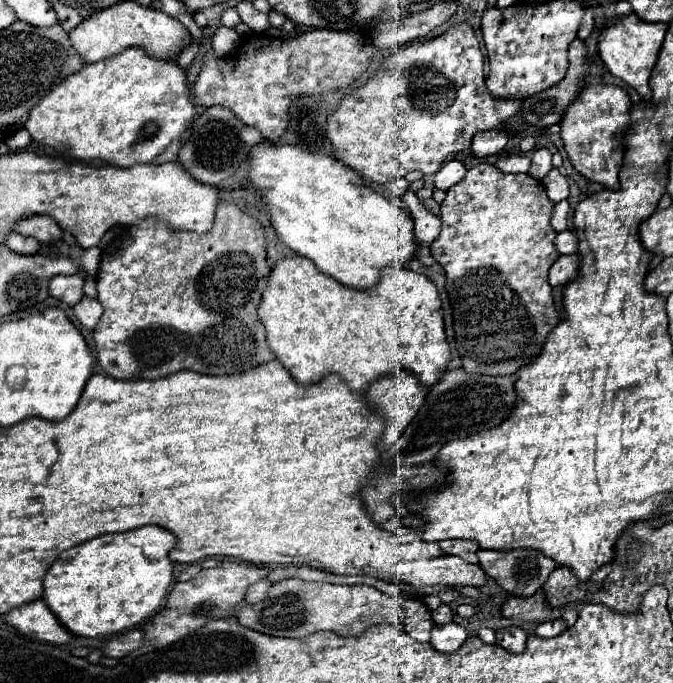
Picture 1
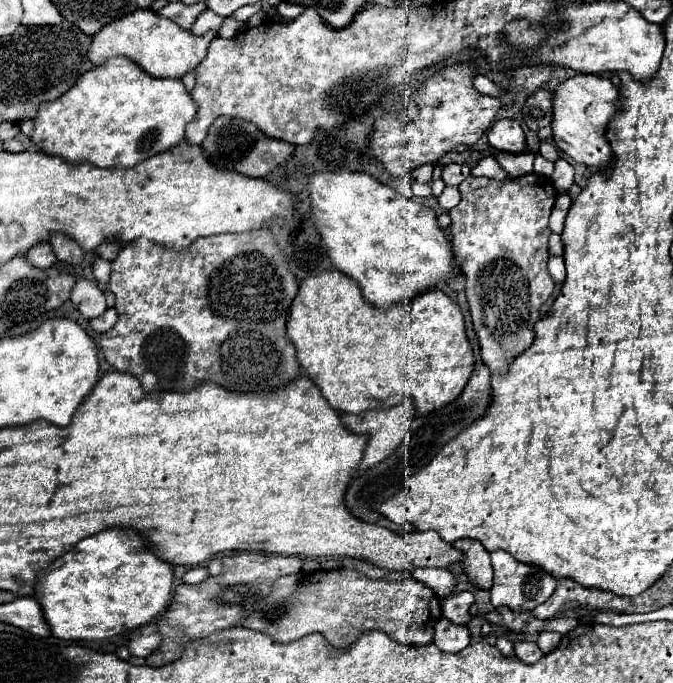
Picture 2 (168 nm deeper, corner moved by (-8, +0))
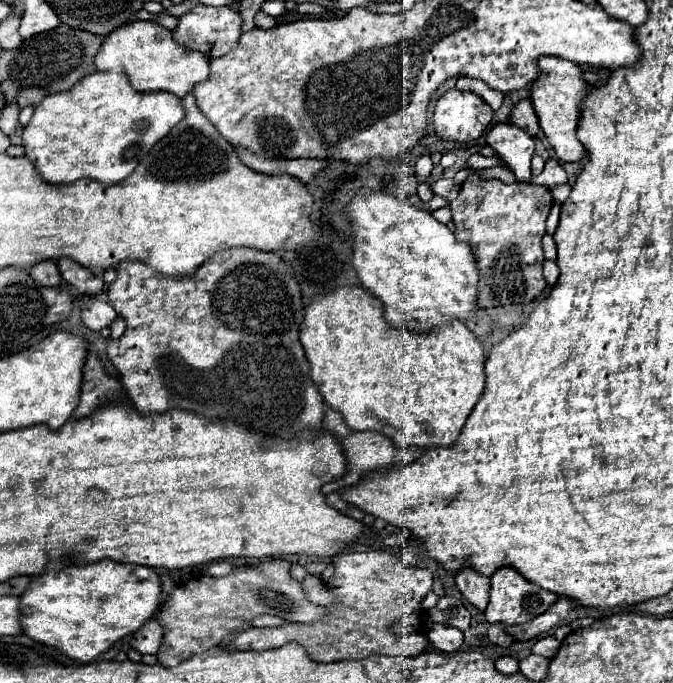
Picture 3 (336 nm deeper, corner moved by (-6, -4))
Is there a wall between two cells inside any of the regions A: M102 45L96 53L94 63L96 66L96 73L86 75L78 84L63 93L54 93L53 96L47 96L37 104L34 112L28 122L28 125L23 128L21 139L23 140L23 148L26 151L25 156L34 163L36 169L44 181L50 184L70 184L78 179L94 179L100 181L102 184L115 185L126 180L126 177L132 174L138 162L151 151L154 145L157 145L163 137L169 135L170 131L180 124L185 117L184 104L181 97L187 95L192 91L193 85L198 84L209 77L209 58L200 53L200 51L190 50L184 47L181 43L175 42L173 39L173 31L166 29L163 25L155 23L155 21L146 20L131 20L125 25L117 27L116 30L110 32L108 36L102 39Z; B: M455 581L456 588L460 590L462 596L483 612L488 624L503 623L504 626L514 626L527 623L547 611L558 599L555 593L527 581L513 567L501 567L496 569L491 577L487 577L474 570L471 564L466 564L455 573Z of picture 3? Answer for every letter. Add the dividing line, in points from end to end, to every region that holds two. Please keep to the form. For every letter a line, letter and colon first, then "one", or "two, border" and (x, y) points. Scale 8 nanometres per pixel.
A: two, border (96, 70), (116, 70), (122, 72), (136, 90), (167, 90), (180, 98)
B: two, border (490, 577), (488, 602), (483, 611)

